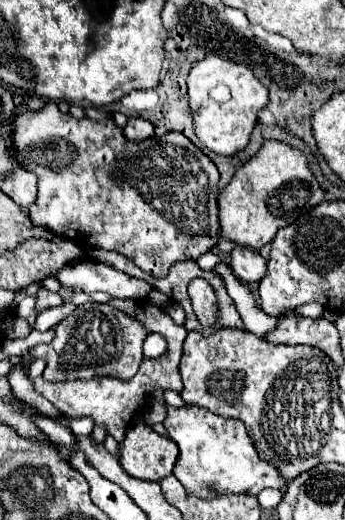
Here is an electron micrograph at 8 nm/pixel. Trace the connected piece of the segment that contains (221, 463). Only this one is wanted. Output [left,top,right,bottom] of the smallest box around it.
[165,405,283,497]

